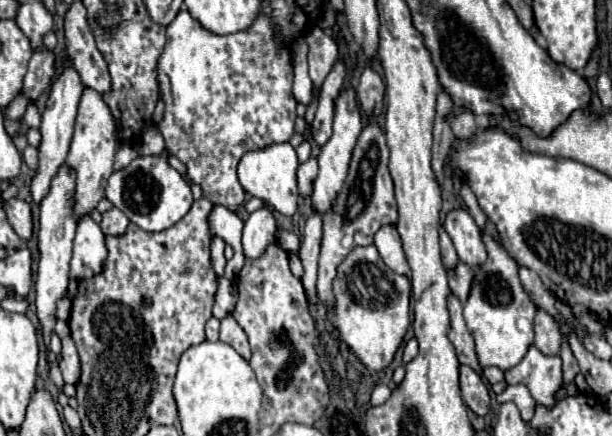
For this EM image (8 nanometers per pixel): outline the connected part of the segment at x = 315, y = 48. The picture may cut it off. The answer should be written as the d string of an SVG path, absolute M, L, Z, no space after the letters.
M313 27L309 35L305 35L305 41L309 45L309 77L315 89L321 89L323 79L339 57L337 43L331 37L325 37L321 27Z

